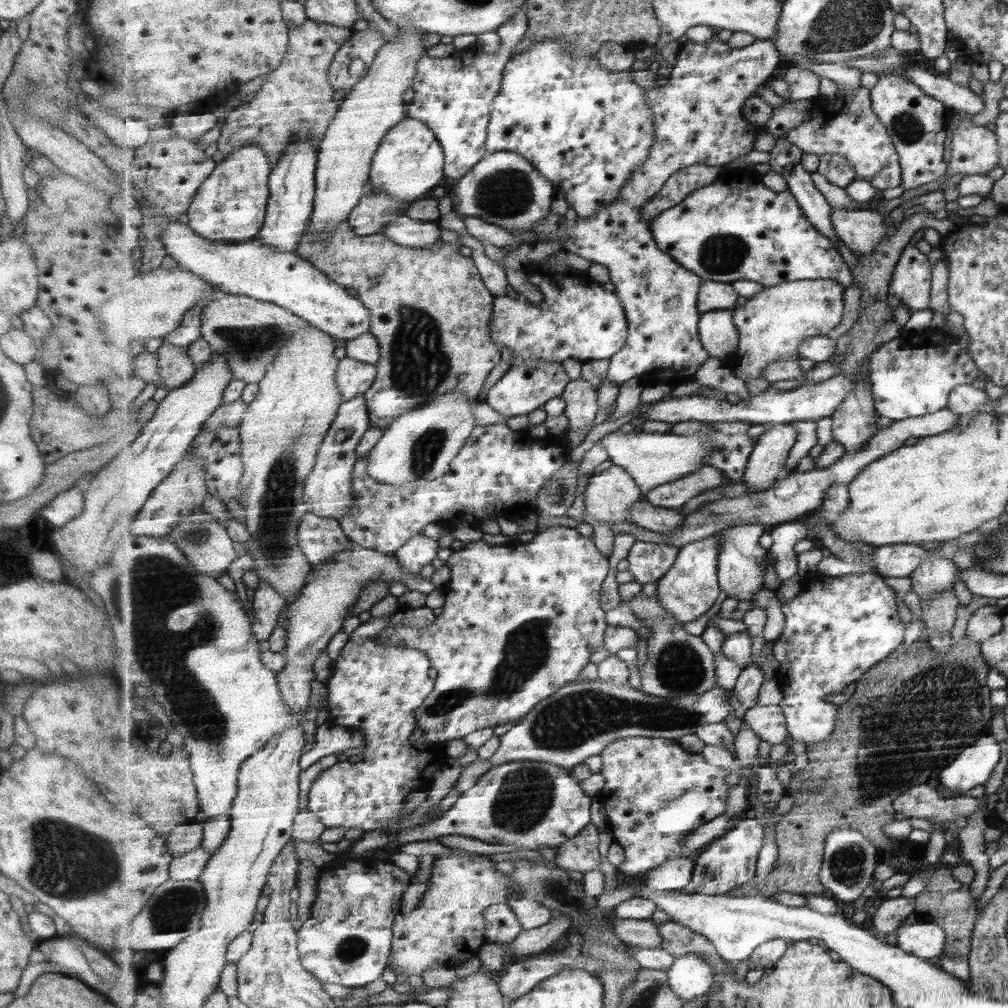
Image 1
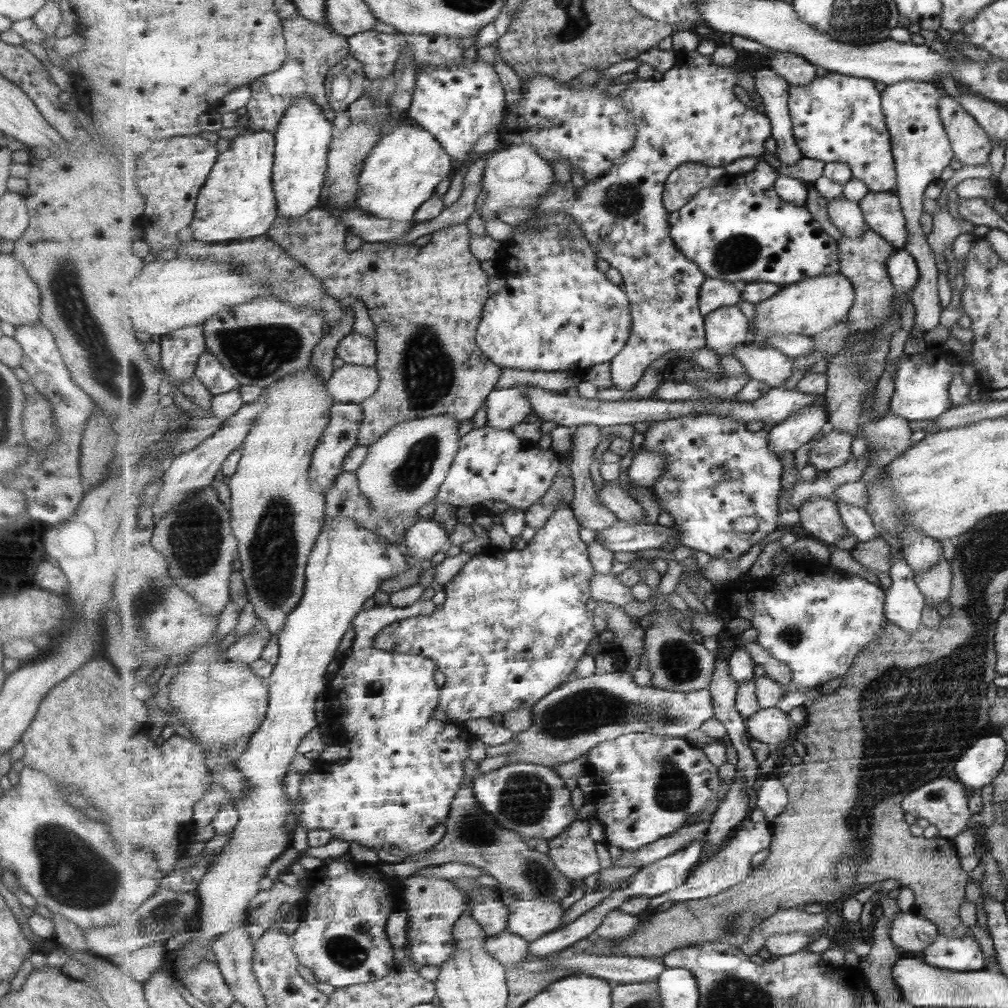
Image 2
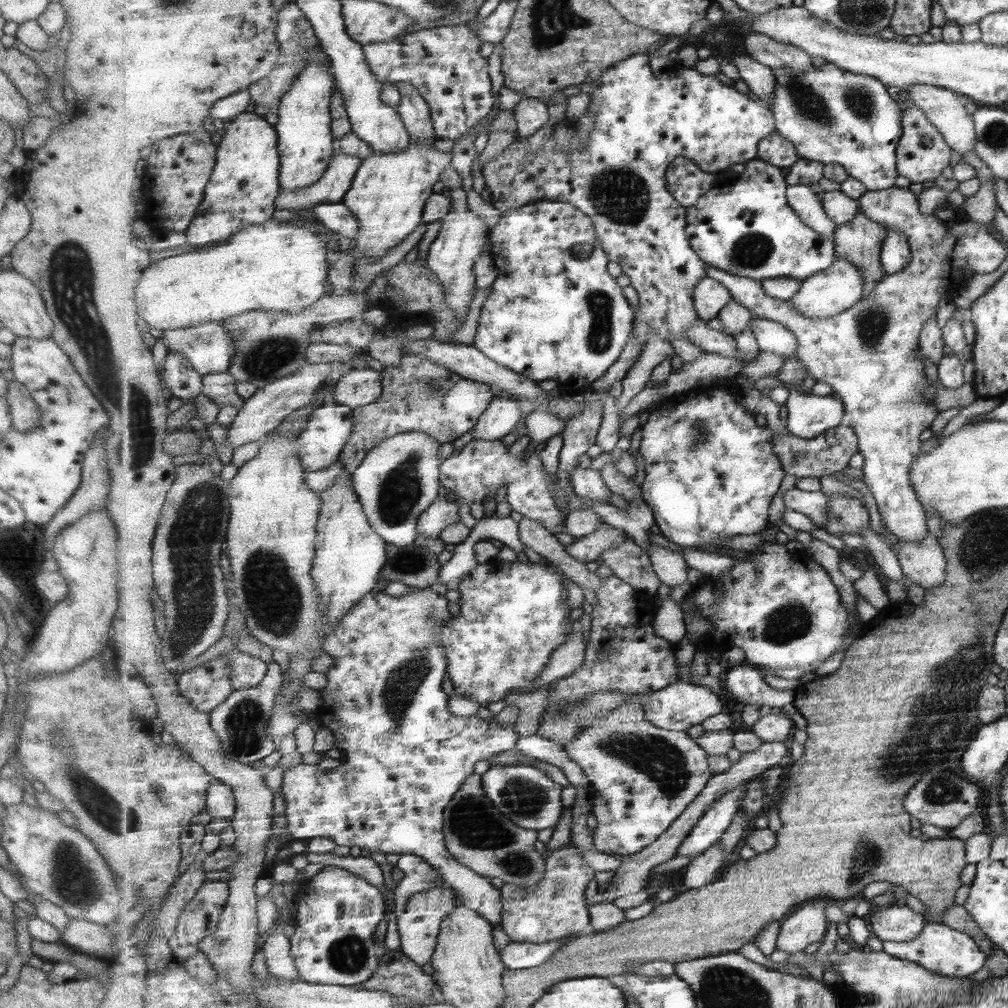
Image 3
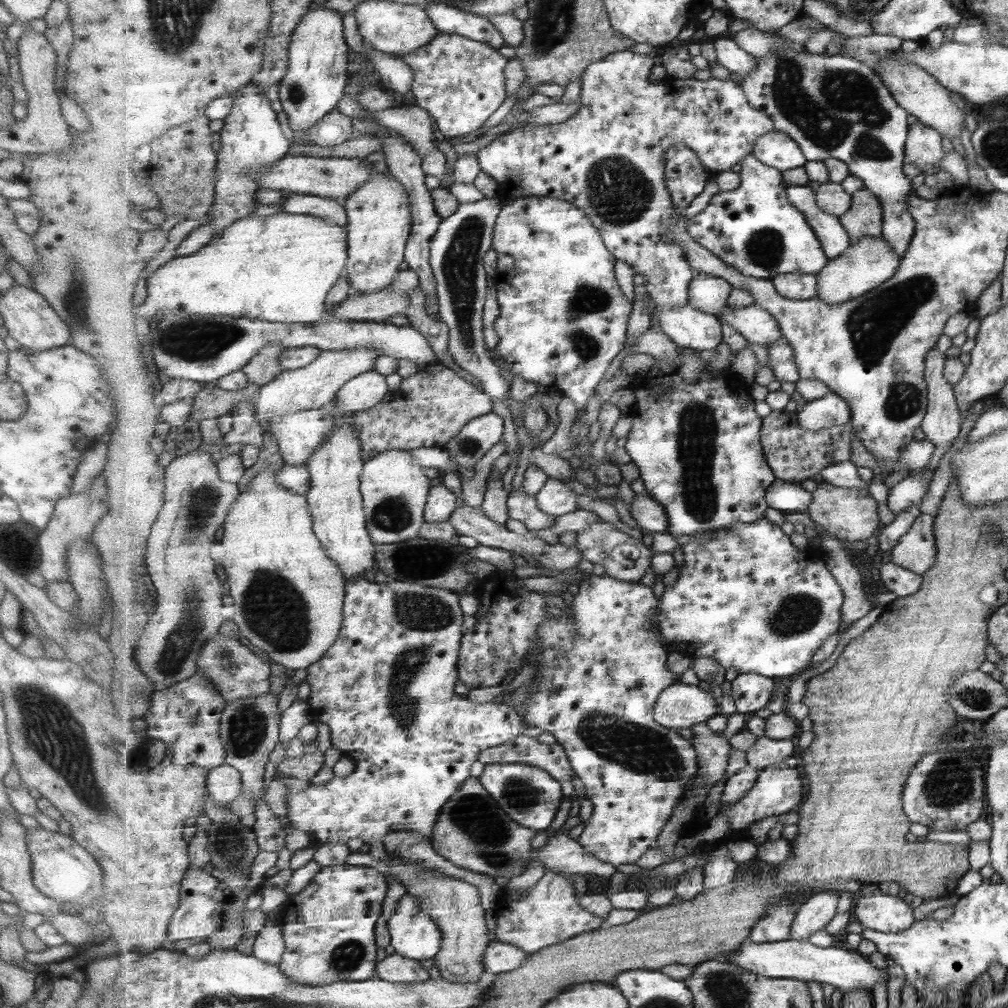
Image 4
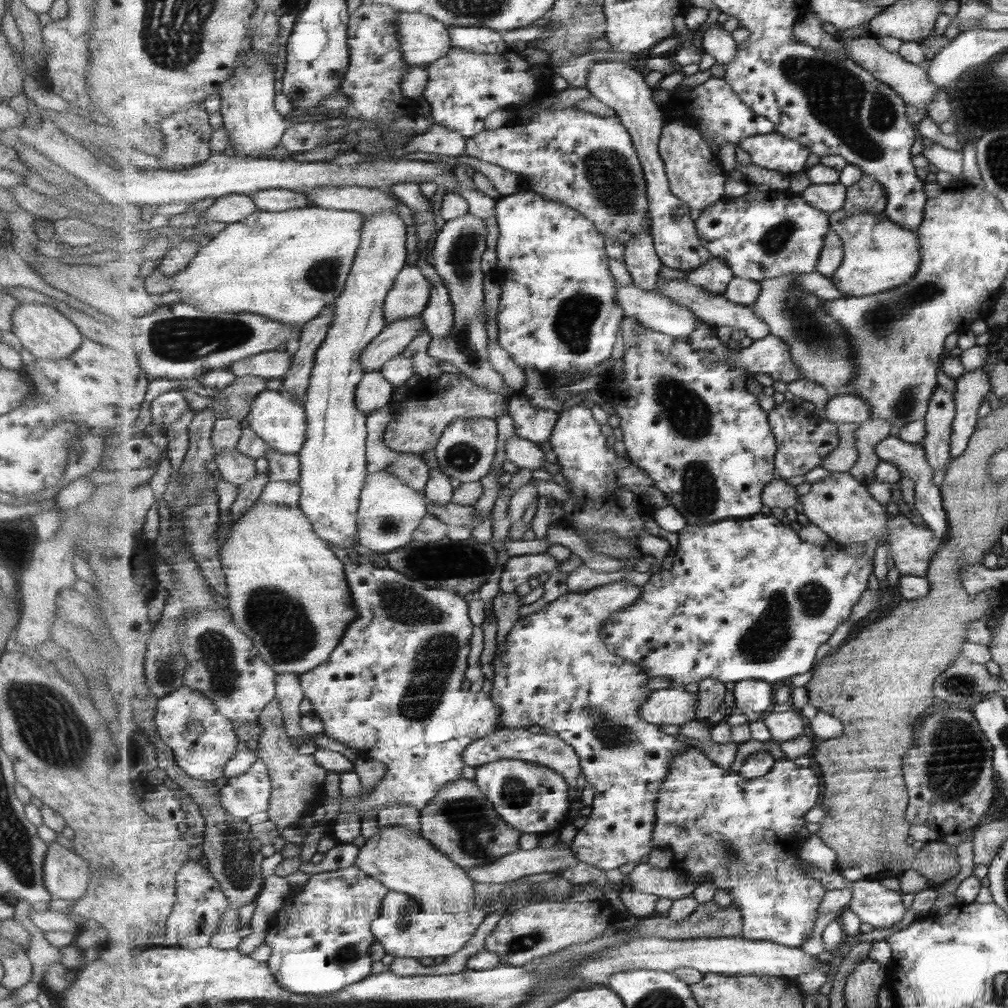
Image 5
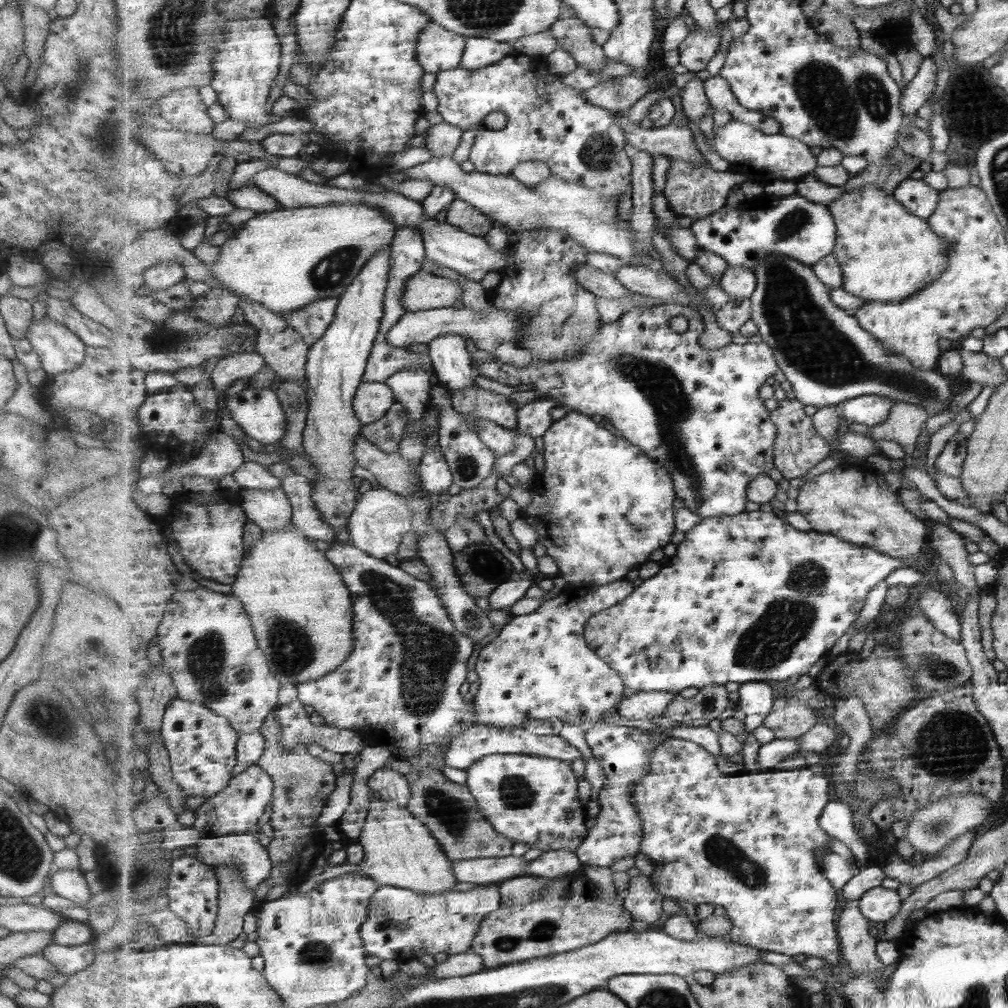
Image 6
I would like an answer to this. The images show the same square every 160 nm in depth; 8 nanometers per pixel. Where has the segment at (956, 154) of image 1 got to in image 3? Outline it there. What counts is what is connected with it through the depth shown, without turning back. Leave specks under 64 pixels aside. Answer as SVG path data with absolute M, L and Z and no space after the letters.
M916 84L907 90L915 104L925 111L925 118L941 134L950 150L955 150L961 155L974 150L976 138L973 124L975 123L972 121L972 116L967 114L967 110L963 107L967 100L966 97L937 86L925 84Z

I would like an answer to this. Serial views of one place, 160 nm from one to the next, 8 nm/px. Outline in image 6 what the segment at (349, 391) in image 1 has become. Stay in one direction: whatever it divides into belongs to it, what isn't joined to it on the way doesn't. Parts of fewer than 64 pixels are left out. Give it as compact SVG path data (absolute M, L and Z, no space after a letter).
M364 382L357 392L354 409L360 421L371 424L381 420L395 404L393 390L383 382Z

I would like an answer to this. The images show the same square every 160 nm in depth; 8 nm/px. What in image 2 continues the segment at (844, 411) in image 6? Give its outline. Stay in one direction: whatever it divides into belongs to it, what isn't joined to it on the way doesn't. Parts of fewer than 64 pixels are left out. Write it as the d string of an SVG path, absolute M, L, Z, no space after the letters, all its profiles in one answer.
M812 405L796 412L788 420L774 425L769 433L769 448L779 459L787 453L794 453L819 430L829 428L826 406Z

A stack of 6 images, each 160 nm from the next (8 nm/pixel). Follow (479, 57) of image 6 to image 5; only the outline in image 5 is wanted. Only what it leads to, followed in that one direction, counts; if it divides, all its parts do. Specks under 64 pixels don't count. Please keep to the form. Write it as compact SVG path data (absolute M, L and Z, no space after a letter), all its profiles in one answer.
M446 25L452 38L453 47L479 54L503 54L507 50L502 33L486 26Z

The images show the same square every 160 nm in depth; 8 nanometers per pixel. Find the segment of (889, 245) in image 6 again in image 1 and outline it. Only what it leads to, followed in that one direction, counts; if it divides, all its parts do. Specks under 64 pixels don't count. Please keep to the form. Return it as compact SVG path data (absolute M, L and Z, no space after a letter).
M835 280L789 281L765 287L761 293L733 310L739 331L739 348L730 365L738 378L747 382L763 377L765 367L775 362L799 360L799 347L809 337L829 335L844 318L845 289Z

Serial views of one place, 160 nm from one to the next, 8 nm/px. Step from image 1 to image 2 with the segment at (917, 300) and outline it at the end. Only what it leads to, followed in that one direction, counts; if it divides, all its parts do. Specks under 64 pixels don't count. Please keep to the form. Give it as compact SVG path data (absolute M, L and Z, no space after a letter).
M905 248L898 251L889 259L888 269L893 284L900 294L914 292L920 281L920 267L916 258Z

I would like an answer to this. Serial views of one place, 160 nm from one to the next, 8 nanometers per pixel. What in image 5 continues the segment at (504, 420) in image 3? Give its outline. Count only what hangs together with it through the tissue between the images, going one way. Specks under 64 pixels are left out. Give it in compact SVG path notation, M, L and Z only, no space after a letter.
M458 418L444 430L434 449L439 468L451 478L464 482L480 481L493 471L493 462L497 458L499 446L498 422L492 418Z

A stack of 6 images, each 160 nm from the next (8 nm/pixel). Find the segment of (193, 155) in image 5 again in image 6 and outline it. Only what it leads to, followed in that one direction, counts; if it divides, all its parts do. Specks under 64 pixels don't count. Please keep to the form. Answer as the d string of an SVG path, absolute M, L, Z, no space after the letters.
M197 88L173 90L157 104L160 116L171 123L172 129L189 134L214 134L217 125Z

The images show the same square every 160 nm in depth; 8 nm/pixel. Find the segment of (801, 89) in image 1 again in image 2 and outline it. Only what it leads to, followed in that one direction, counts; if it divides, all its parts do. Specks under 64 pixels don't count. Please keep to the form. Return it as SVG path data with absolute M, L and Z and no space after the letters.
M772 51L769 68L779 73L792 86L807 86L817 78L815 65L791 52Z

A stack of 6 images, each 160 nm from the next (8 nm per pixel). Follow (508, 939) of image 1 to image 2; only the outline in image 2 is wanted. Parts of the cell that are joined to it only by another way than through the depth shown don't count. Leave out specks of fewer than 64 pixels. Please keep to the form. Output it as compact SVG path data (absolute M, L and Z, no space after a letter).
M475 887L471 890L471 916L485 929L487 937L506 932L509 928L510 910L497 890Z

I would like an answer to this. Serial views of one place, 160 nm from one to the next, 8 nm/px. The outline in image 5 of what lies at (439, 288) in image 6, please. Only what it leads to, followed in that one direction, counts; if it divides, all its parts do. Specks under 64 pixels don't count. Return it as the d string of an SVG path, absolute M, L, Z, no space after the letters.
M407 265L396 278L384 304L387 325L419 317L427 308L431 285L417 265Z

